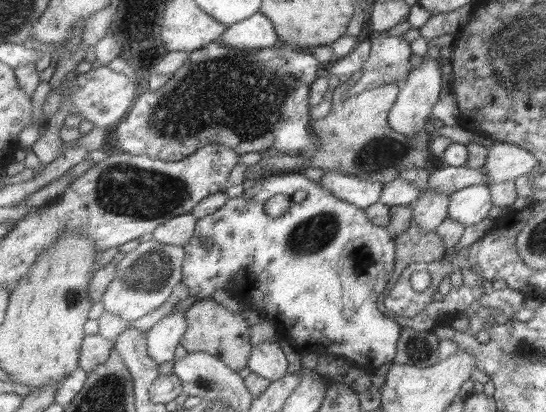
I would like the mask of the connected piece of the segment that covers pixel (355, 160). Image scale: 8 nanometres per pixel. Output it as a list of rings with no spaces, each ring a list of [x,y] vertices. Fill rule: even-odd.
[[[393,82],[362,94],[352,95],[342,102],[342,86],[336,90],[334,108],[330,116],[313,120],[317,135],[320,137],[320,149],[310,158],[290,158],[276,150],[268,150],[262,164],[252,168],[252,180],[262,180],[280,172],[298,172],[304,168],[320,168],[324,172],[339,170],[350,176],[357,176],[370,182],[386,185],[397,177],[403,168],[422,167],[428,156],[432,130],[402,136],[390,128],[389,114],[401,83]]]

